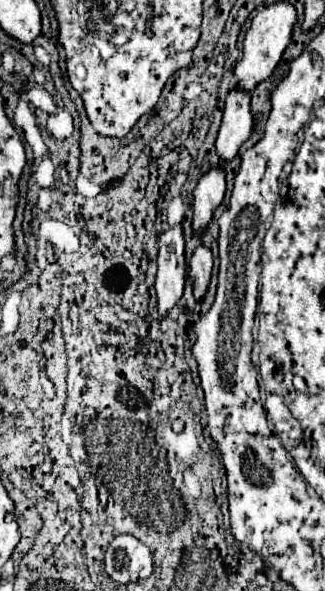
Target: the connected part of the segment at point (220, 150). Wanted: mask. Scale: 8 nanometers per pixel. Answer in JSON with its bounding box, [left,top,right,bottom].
[216,89,254,163]

